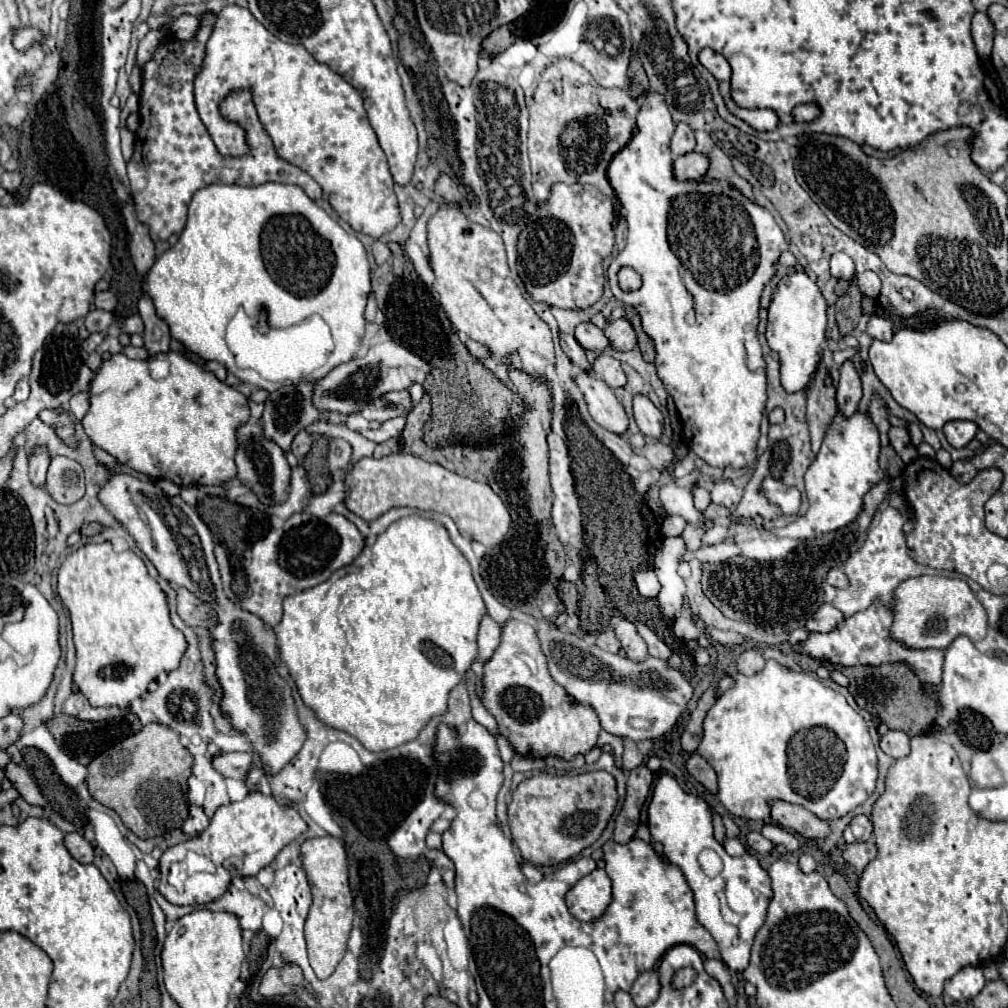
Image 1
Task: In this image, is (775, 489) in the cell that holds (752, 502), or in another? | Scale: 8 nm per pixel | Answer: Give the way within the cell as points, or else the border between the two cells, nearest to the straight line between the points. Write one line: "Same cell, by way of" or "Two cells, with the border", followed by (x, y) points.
Two cells, with the border (769, 476), (761, 484), (762, 491), (773, 504), (781, 508), (782, 514)

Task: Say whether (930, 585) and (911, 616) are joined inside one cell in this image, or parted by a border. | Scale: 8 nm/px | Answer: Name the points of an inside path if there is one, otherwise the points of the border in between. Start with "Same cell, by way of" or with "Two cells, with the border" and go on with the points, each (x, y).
Same cell, by way of (921, 602)

